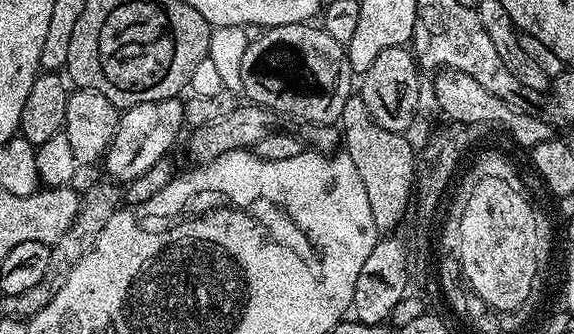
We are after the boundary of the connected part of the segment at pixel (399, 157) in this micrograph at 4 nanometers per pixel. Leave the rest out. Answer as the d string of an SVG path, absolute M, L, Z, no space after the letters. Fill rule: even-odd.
M358 93L352 95L352 99L344 101L343 112L339 115L341 143L342 146L347 146L344 147L345 153L353 161L357 177L361 177L361 185L365 185L369 209L373 209L375 228L380 233L391 233L406 215L408 218L409 208L413 203L413 192L417 187L415 151L406 139L406 134L377 125L377 121L371 118L363 96Z

